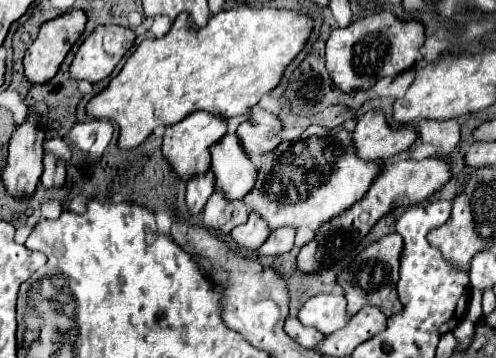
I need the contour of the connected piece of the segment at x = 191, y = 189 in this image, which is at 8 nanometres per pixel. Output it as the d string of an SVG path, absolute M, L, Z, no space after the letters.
M205 172L199 176L193 176L187 182L187 206L191 214L199 214L203 210L203 206L207 204L209 196L215 190L215 176L213 172Z

